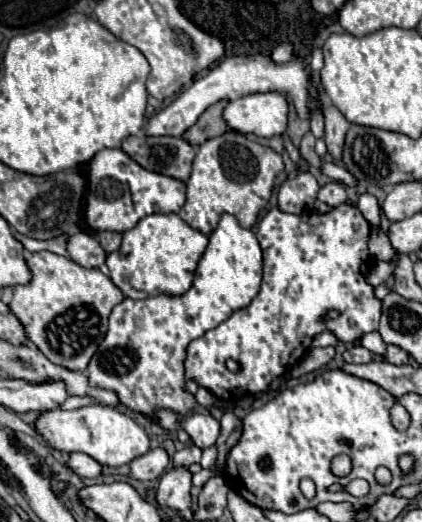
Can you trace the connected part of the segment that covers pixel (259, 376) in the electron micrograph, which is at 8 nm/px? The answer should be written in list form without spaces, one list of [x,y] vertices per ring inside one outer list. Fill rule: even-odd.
[[[341,204],[329,214],[309,212],[299,216],[273,208],[259,222],[257,240],[263,250],[263,282],[259,294],[247,308],[237,310],[229,320],[193,340],[187,348],[187,380],[197,380],[199,386],[207,388],[215,398],[221,398],[223,402],[235,400],[239,394],[263,392],[273,378],[289,372],[307,354],[311,340],[319,332],[331,330],[341,342],[353,342],[363,334],[377,330],[381,316],[381,300],[375,298],[373,288],[367,284],[367,272],[371,264],[371,254],[367,250],[369,222],[363,218],[357,206]],[[331,310],[337,310],[341,316],[325,320],[327,312]],[[229,358],[239,362],[237,372],[229,372],[225,368],[225,360]]]

